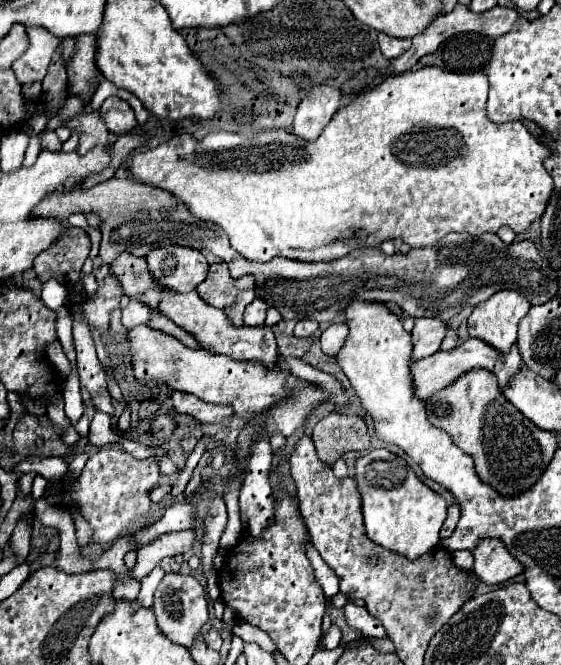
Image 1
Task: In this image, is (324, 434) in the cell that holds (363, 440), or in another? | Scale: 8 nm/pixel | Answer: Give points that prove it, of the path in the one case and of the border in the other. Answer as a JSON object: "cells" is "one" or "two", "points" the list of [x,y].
{"cells":"one","points":[[330,440]]}

